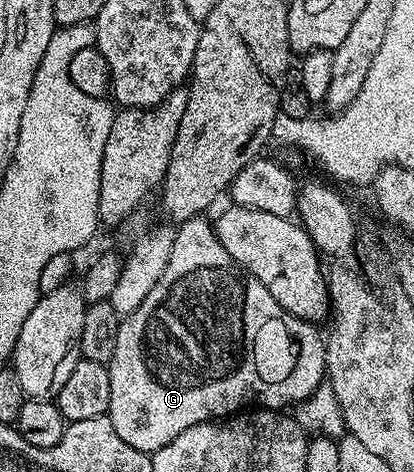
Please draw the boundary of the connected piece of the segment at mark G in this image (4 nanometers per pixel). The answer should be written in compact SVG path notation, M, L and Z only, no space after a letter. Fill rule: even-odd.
M202 216L190 218L177 227L178 231L176 229L173 231L172 256L168 256L168 268L164 268L164 276L156 280L156 288L152 288L152 292L144 296L144 304L140 304L136 312L125 315L119 321L116 352L112 352L112 360L108 363L112 380L112 400L108 417L112 428L116 428L116 433L120 435L120 440L124 440L124 444L151 456L160 448L164 448L164 444L172 444L172 440L176 440L180 432L188 432L188 428L201 422L229 418L253 406L282 412L295 404L305 403L313 399L310 397L317 392L321 382L323 385L326 378L326 343L323 331L318 331L320 329L315 323L306 322L285 311L256 276L250 275L234 262L232 256L224 250L223 244L217 239L213 225L209 221L206 223L206 220Z

